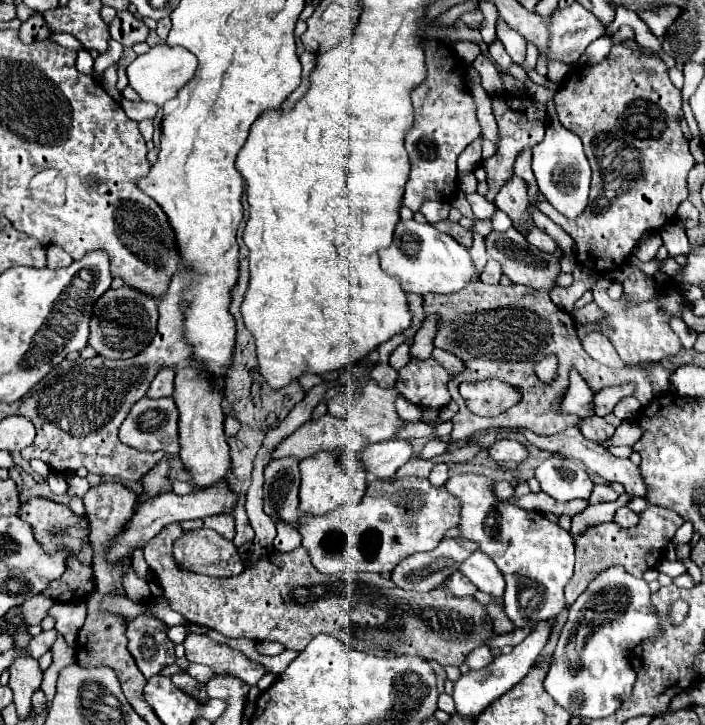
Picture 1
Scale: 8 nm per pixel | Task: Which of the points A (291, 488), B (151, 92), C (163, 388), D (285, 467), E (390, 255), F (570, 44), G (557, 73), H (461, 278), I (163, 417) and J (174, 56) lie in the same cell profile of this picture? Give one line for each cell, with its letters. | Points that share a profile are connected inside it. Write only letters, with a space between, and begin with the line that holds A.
A D
B J
C
E H
F
G
I

